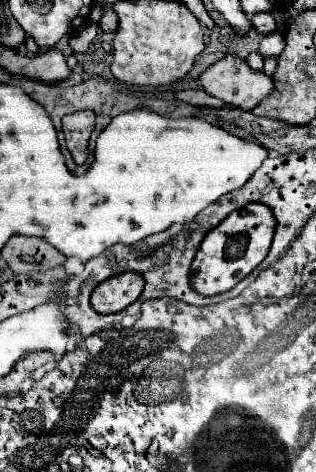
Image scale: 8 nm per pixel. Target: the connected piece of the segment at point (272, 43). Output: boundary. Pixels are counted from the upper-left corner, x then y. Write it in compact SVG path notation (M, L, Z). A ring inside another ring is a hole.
M269 33L269 35L261 41L261 45L259 45L259 53L261 53L263 57L269 57L269 55L281 55L283 47L285 47L283 35L279 35L279 33Z

